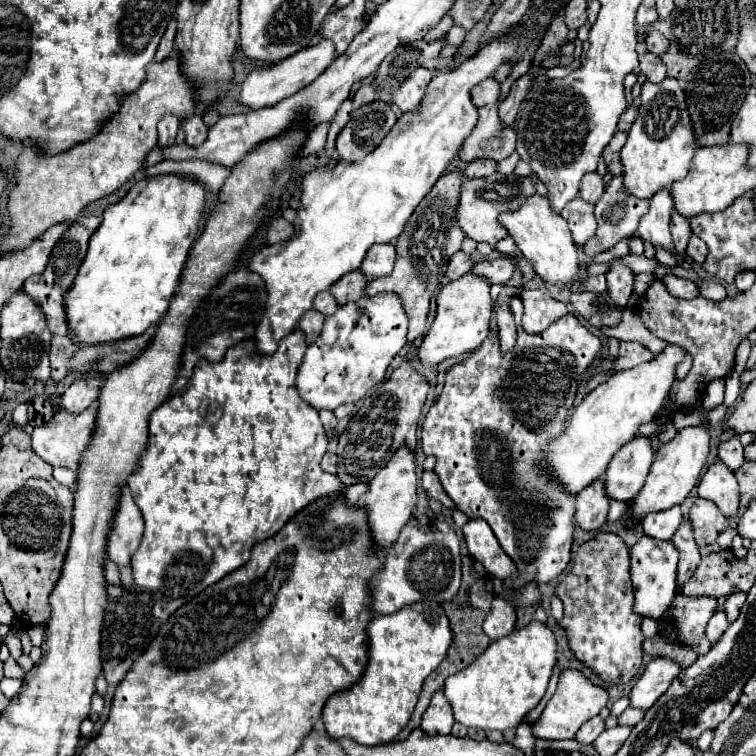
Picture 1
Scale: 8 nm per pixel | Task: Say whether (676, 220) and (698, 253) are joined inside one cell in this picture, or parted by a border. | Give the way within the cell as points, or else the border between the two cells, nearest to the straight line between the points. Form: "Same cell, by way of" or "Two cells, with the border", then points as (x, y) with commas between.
Two cells, with the border (690, 258), (687, 255), (686, 250), (688, 247), (689, 239), (691, 238), (692, 234)

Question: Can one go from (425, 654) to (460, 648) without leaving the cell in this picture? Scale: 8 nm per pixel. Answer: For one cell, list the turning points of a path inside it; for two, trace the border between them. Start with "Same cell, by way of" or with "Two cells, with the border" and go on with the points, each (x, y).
Two cells, with the border (415, 708), (423, 681), (435, 671), (439, 666), (440, 660), (444, 660), (444, 656), (447, 655), (448, 648), (452, 643), (451, 626), (442, 604)

